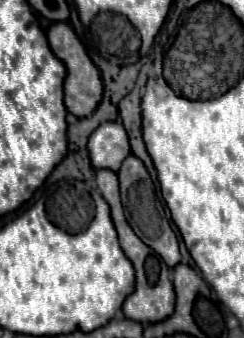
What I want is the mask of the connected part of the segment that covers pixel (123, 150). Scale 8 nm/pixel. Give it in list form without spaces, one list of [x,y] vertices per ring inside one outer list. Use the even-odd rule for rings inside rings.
[[[104,122],[88,138],[88,156],[90,156],[90,164],[94,170],[108,168],[112,172],[118,172],[128,154],[130,154],[130,144],[128,144],[124,126],[120,122]]]

